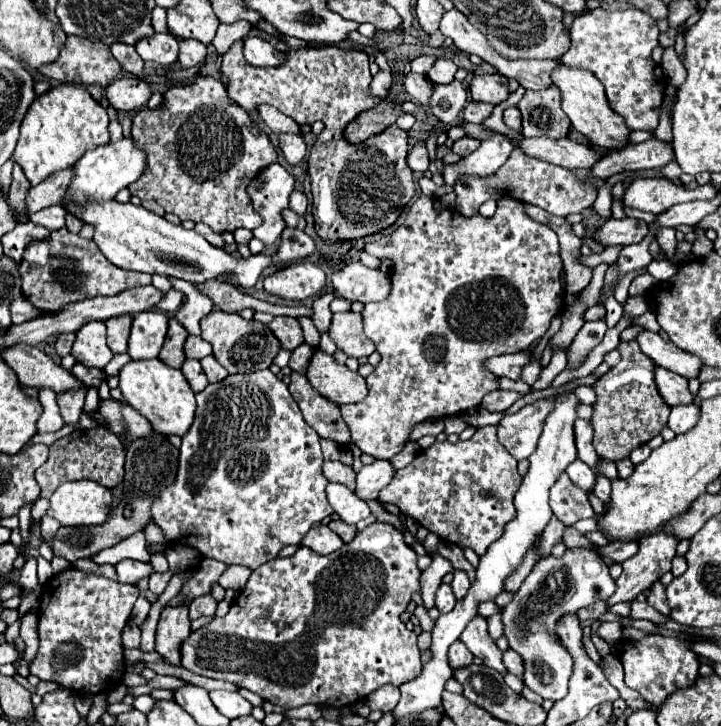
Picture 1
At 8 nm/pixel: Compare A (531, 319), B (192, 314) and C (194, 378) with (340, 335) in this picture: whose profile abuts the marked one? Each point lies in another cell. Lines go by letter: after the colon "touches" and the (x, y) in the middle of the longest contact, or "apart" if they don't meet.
A: touches (365, 334)
B: apart
C: apart

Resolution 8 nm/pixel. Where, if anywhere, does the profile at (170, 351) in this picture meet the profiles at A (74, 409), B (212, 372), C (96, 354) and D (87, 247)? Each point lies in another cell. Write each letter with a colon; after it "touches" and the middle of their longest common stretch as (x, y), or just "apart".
A: apart
B: apart
C: apart
D: apart

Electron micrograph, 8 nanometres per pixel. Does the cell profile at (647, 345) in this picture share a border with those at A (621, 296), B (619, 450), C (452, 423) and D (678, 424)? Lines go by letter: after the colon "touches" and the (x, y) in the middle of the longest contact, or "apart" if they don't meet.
A: apart
B: touches (644, 353)
C: apart
D: apart

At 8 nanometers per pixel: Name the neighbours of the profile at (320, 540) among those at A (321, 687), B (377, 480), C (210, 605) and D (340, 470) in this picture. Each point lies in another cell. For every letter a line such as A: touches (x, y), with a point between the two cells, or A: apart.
A: touches (318, 553)
B: apart
C: apart
D: apart

